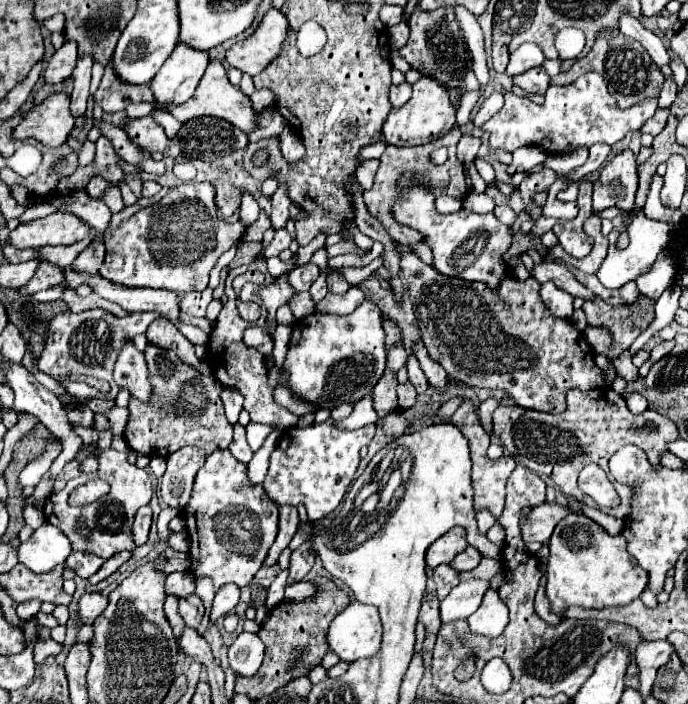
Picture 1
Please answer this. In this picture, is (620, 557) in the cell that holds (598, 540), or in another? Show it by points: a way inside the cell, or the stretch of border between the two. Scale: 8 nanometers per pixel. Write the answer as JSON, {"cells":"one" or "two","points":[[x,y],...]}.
{"cells":"one","points":[[609,549]]}

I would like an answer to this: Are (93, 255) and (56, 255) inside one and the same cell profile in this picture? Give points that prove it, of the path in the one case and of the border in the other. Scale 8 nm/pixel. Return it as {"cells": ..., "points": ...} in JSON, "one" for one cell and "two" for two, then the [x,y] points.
{"cells":"two","points":[[72,266],[73,261],[77,259],[77,255],[79,255],[79,253],[81,253],[83,249],[86,249],[92,242]]}

